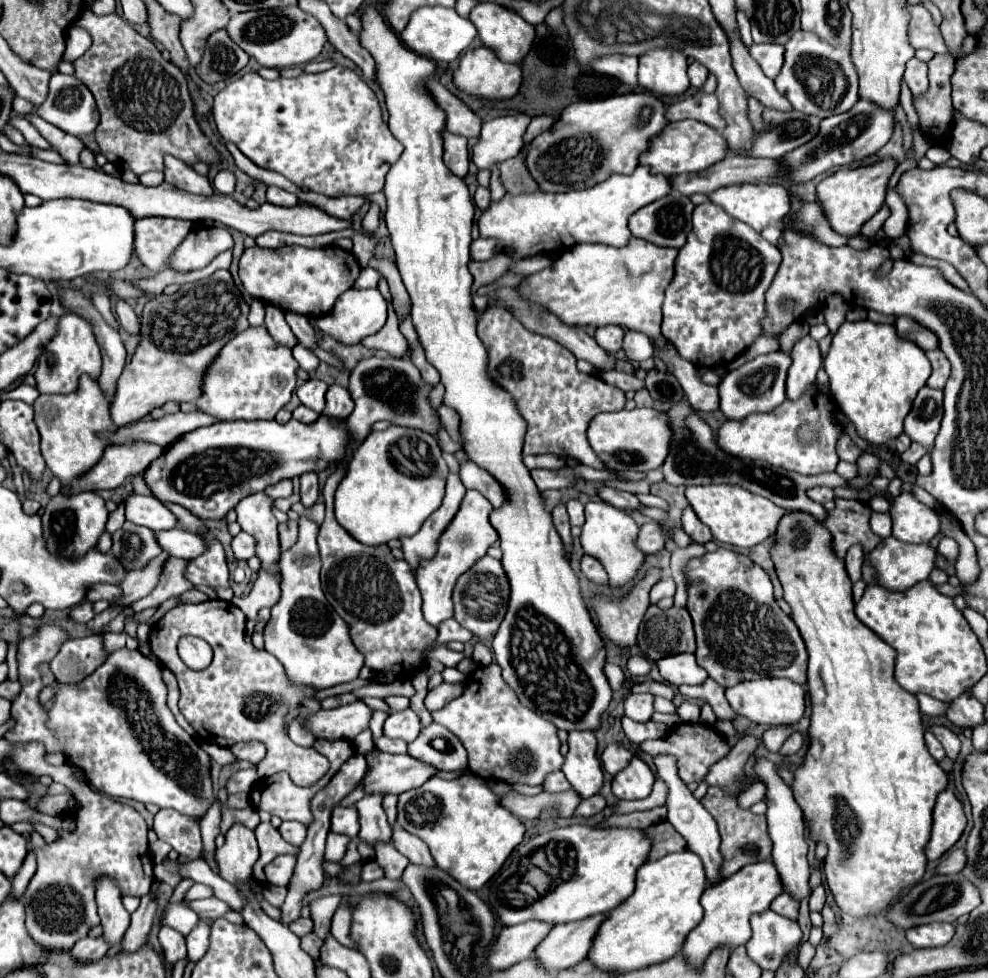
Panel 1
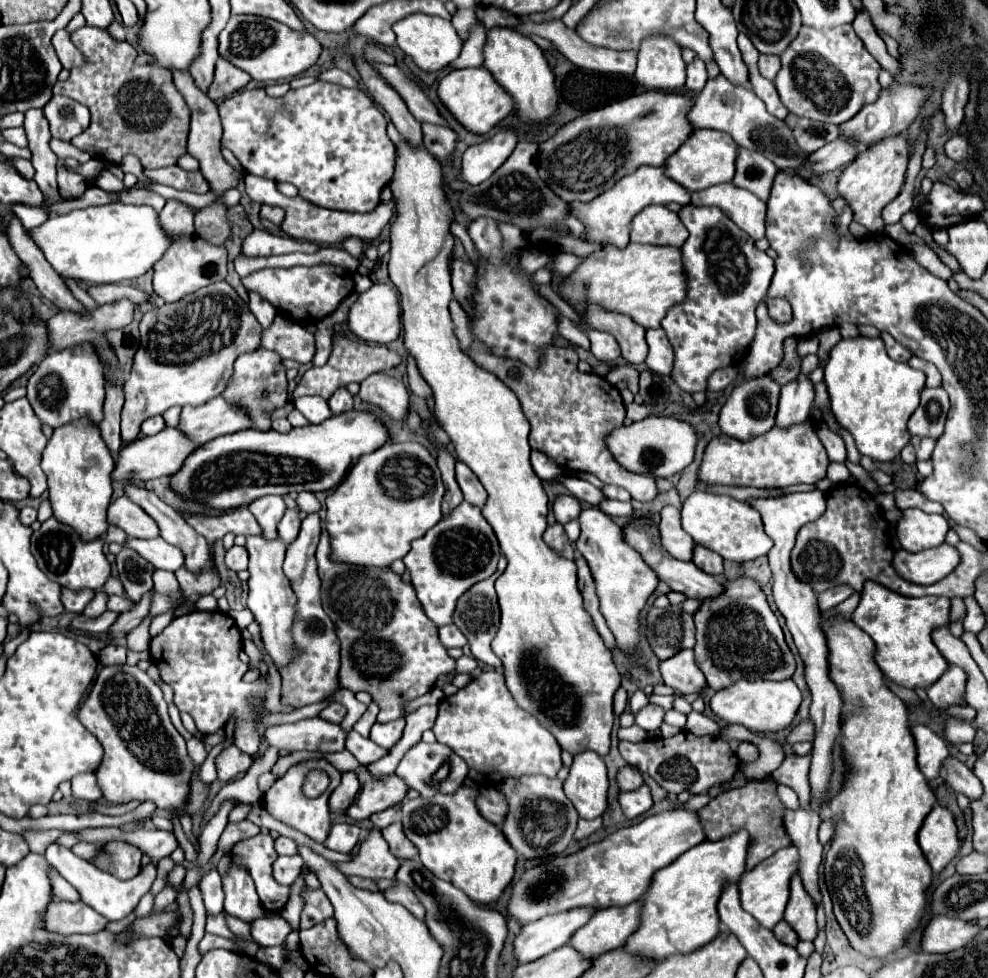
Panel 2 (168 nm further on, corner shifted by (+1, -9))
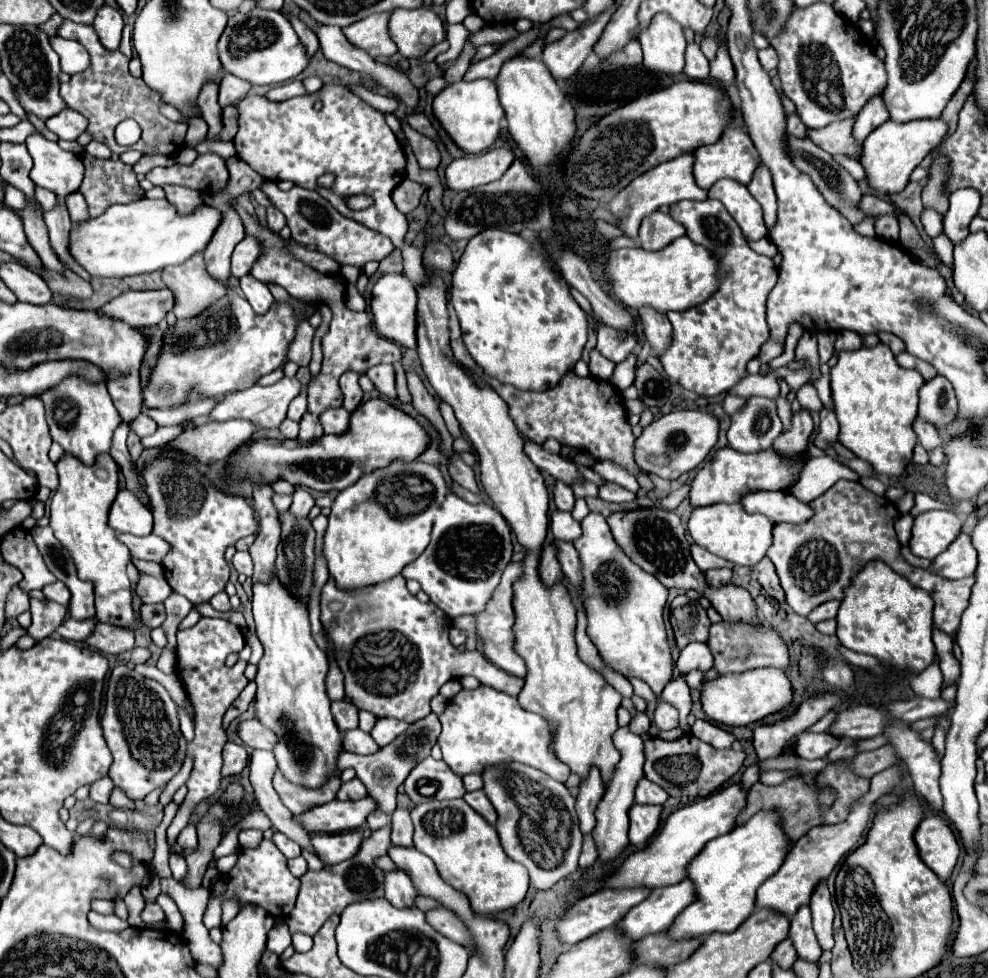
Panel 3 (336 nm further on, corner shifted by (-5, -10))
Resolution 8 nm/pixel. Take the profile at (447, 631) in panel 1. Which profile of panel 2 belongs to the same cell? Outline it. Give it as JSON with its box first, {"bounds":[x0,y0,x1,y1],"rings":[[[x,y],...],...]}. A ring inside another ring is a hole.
{"bounds":[440,625,466,649],"rings":[[[454,625],[440,627],[440,641],[442,641],[442,645],[446,649],[450,649],[450,647],[464,647],[466,645],[466,637]]]}

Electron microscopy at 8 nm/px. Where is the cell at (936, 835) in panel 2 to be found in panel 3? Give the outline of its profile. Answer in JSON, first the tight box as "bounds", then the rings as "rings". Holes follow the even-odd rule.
{"bounds":[914,814,960,882],"rings":[[[932,814],[920,822],[914,840],[924,864],[934,868],[934,874],[946,882],[952,876],[960,856],[960,846],[950,824],[944,818]]]}

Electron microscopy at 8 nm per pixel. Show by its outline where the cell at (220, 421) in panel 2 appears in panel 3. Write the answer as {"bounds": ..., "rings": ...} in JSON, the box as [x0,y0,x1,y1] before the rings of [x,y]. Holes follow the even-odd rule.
{"bounds":[210,378,304,428],"rings":[[[282,378],[280,382],[276,382],[272,386],[266,386],[266,388],[252,386],[248,390],[242,390],[242,392],[234,392],[234,394],[224,396],[224,400],[220,400],[214,406],[214,410],[210,412],[210,418],[214,422],[226,422],[226,420],[238,420],[240,418],[240,420],[250,420],[258,428],[278,428],[282,424],[282,420],[286,418],[288,404],[302,390],[304,390],[304,386],[296,378]]]}

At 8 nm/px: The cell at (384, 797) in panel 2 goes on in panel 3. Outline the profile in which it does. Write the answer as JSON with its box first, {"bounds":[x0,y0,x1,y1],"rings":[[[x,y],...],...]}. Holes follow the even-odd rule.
{"bounds":[298,796,378,832],"rings":[[[364,796],[358,802],[340,802],[332,800],[328,804],[316,806],[310,812],[298,816],[310,832],[342,832],[342,830],[356,830],[366,824],[370,812],[378,808],[372,796]]]}

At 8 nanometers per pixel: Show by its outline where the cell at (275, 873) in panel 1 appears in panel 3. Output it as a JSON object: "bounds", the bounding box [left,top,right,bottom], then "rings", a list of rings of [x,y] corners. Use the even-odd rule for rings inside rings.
{"bounds":[288,856,306,878],"rings":[[[298,856],[298,858],[294,858],[294,860],[288,860],[288,870],[296,876],[296,878],[300,878],[300,876],[304,876],[306,874],[306,860],[304,860],[304,856]]]}

